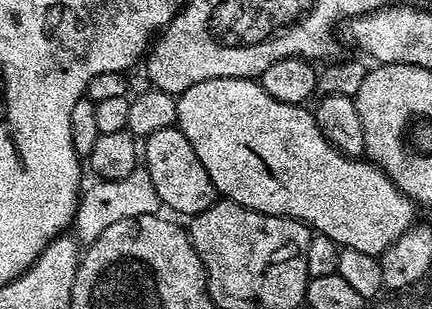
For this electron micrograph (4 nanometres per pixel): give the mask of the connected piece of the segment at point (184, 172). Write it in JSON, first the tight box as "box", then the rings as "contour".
{"box":[142,127,218,216],"contour":[[[179,127],[158,129],[158,133],[146,136],[142,143],[142,163],[154,183],[161,204],[177,211],[172,212],[177,216],[197,215],[218,202],[218,192],[214,181],[210,181],[210,173],[206,173],[202,161],[198,161],[198,153],[194,153],[190,141],[186,141],[186,133],[182,133]]]}

